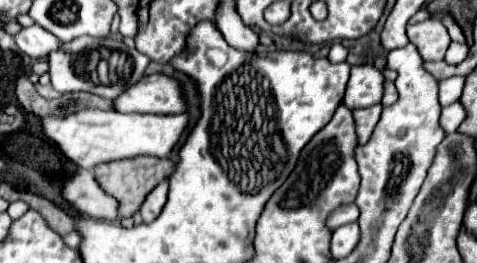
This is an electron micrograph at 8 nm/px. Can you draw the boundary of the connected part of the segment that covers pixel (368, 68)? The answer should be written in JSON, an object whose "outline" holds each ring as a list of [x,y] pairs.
{"outline":[[[371,63],[353,65],[345,99],[343,99],[345,107],[355,111],[355,109],[365,109],[375,103],[381,103],[383,83],[385,83],[385,75]]]}

